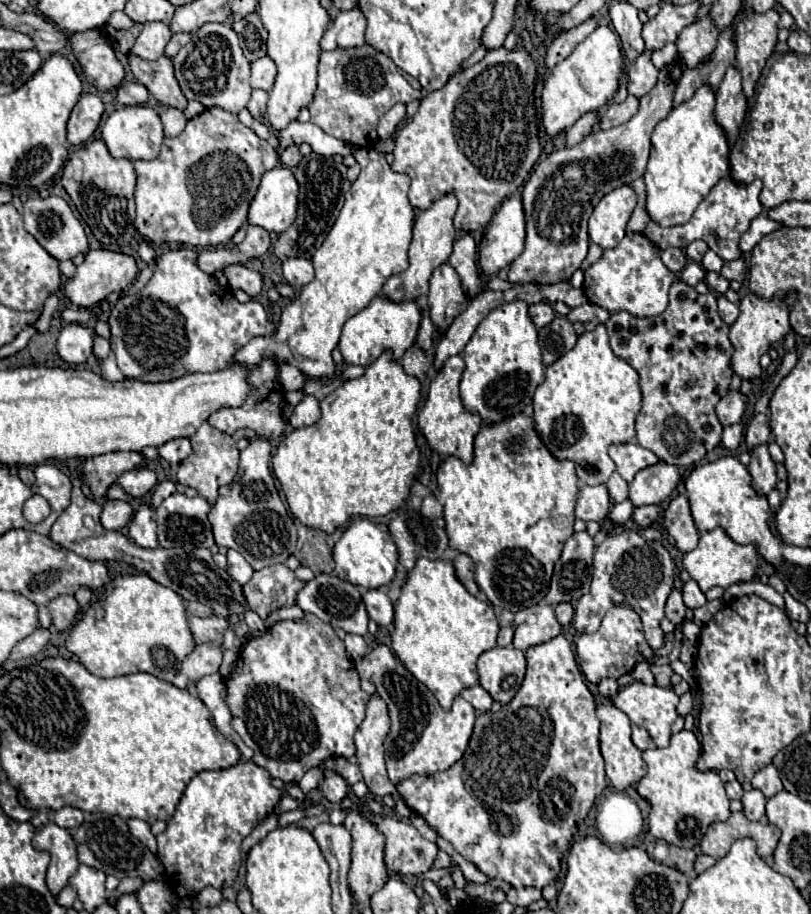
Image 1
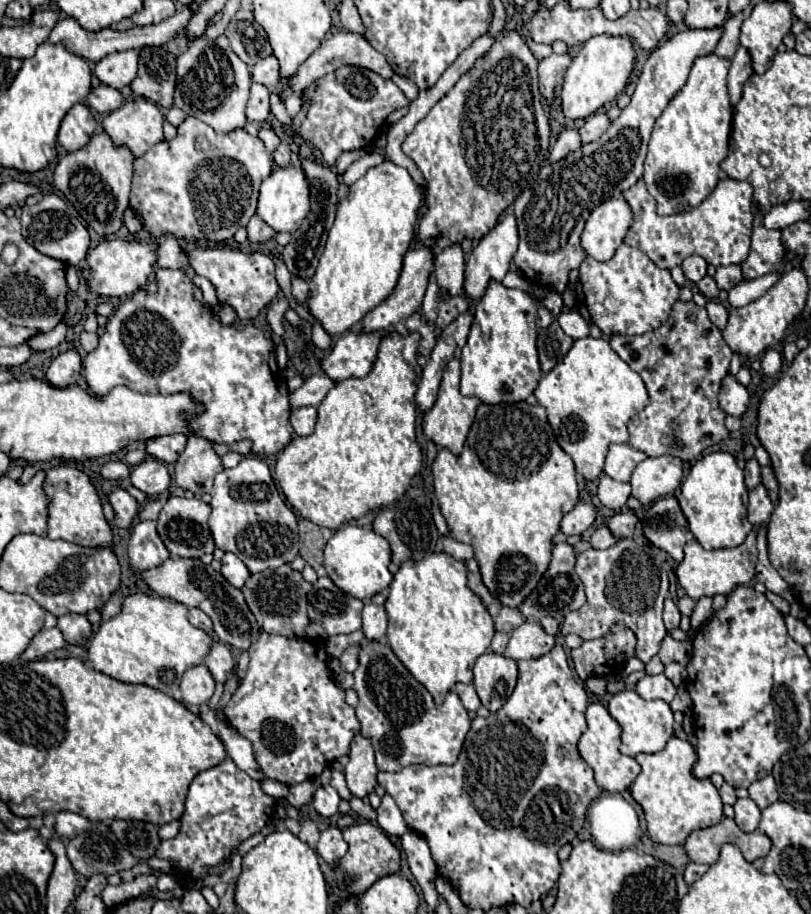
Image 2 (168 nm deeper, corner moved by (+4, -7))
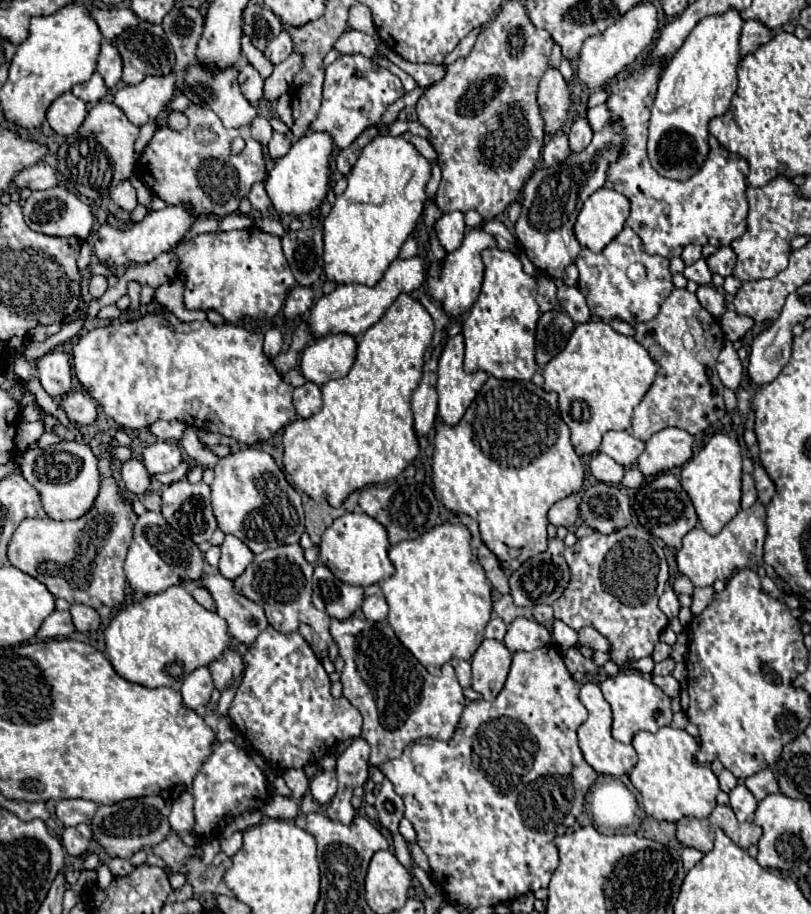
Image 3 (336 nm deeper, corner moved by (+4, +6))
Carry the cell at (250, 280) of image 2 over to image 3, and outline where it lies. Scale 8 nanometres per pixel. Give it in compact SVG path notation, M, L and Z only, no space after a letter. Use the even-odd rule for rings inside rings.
M255 227L243 231L227 231L227 233L203 233L195 239L179 245L175 249L179 271L187 277L185 281L185 305L187 309L203 309L217 311L229 323L237 323L241 317L273 317L287 297L287 289L293 287L295 279L289 271L287 259L281 251L281 239L269 233L263 233Z

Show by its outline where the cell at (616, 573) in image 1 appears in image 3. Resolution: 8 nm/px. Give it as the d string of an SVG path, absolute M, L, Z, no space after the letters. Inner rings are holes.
M619 529L615 533L603 535L603 533L591 533L589 537L579 539L573 547L565 549L565 561L571 569L571 583L565 589L563 597L553 605L555 619L567 623L571 629L579 631L581 627L593 627L603 637L607 637L613 643L613 649L609 653L611 661L617 665L623 665L625 659L641 659L653 653L661 631L667 627L669 619L659 609L657 601L663 593L663 587L669 579L667 563L665 559L659 559L653 547L639 537L631 537L625 533L625 529Z

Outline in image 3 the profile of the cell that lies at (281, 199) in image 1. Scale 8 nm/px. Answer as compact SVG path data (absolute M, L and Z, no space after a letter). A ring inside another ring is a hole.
M307 133L299 141L295 141L285 157L275 161L273 169L267 173L265 189L277 213L285 215L307 215L317 211L321 201L327 195L329 181L329 161L335 145L327 133Z

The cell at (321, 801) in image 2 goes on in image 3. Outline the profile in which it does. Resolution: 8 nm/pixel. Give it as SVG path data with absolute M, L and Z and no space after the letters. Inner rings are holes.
M319 771L311 779L311 795L319 803L329 803L337 791L337 775L335 771Z

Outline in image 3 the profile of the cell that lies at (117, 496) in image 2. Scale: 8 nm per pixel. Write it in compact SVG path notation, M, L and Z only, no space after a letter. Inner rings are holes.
M131 459L121 467L121 481L125 489L133 495L143 495L151 485L151 477L139 459Z

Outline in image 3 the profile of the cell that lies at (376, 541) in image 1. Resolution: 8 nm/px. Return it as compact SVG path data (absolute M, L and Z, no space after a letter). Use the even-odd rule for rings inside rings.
M345 513L339 519L335 519L331 527L325 529L319 545L317 563L329 567L335 577L349 585L369 587L393 575L395 567L391 565L387 551L389 551L387 531L383 529L383 525L379 525L379 521L365 513Z

